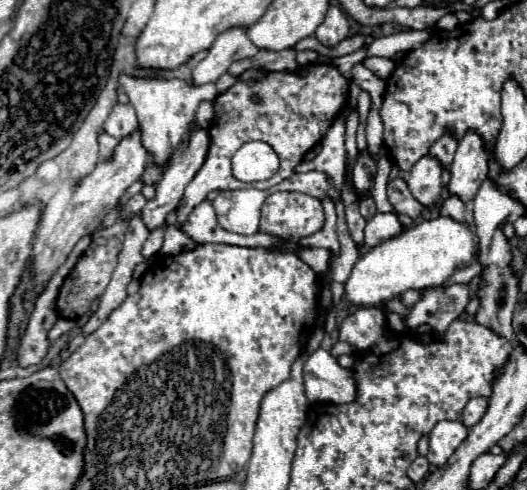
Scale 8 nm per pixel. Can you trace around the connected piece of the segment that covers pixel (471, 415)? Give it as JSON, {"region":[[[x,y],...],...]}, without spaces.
{"region":[[[476,397],[476,399],[470,399],[468,405],[464,407],[464,413],[462,413],[462,423],[466,427],[474,427],[486,413],[488,409],[488,399],[484,397]]]}

